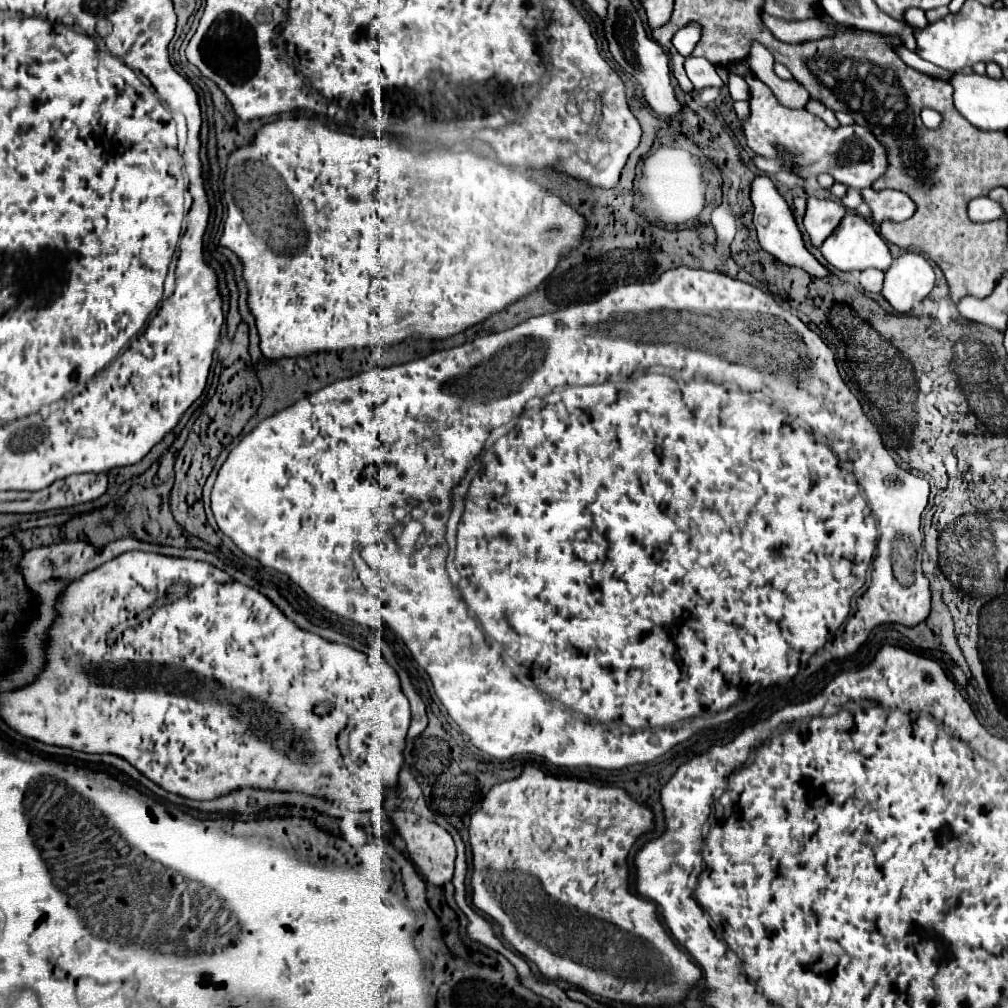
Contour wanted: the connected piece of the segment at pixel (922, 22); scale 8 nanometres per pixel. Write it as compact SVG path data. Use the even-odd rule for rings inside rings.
M910 9L910 11L906 11L906 23L908 25L914 25L914 27L926 27L926 15L924 15L924 11L920 11L920 9Z

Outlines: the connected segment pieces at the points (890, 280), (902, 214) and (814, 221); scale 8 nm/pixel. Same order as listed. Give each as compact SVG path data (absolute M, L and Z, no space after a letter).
M908 251L884 273L882 295L896 313L908 313L934 287L934 269L922 253Z
M862 189L860 193L862 193L864 203L870 207L872 221L876 225L880 225L884 219L904 221L914 215L916 207L914 207L912 199L908 199L908 195L904 195L900 191L884 189L884 191L876 193L874 189Z
M810 197L808 209L804 215L804 229L810 237L810 243L818 249L838 227L846 209L840 201L824 201Z

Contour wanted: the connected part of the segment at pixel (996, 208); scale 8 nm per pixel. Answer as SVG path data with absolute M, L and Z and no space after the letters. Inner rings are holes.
M976 197L968 203L968 217L976 223L984 223L984 221L994 221L1004 217L1004 211L996 201L988 197Z

